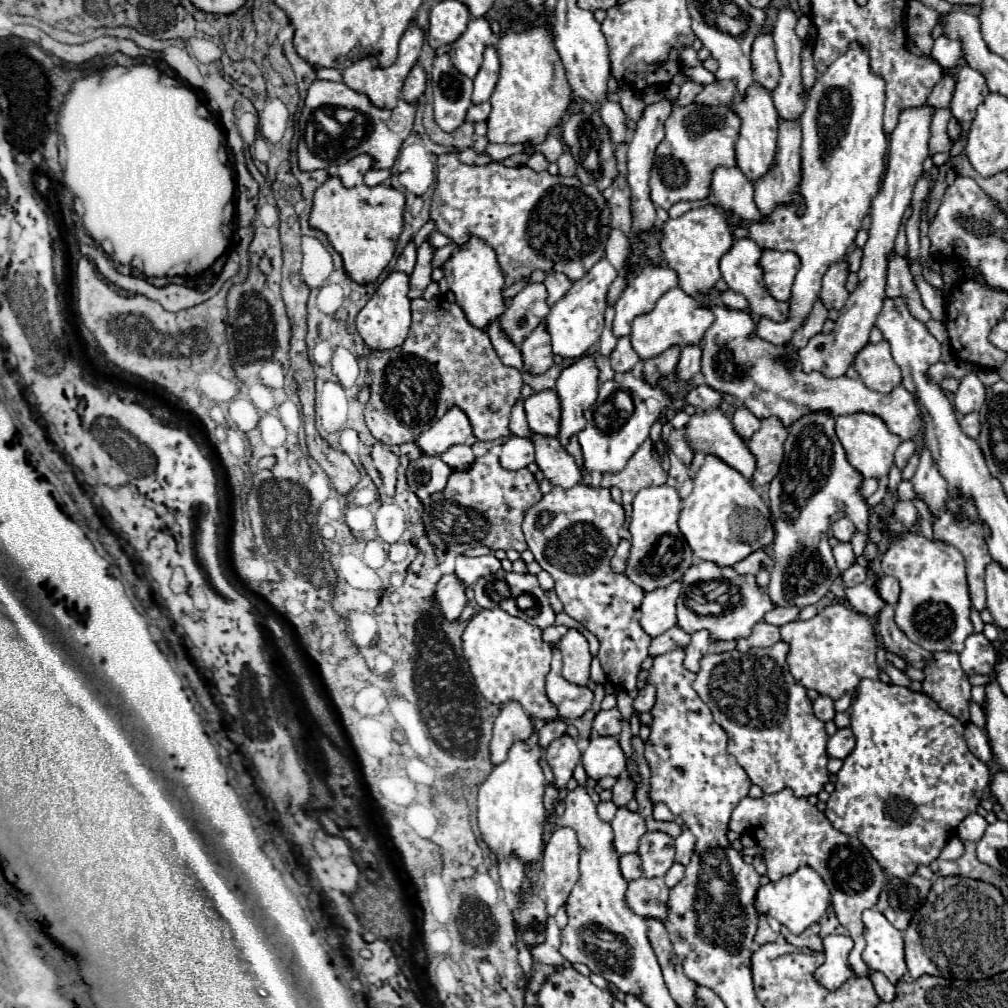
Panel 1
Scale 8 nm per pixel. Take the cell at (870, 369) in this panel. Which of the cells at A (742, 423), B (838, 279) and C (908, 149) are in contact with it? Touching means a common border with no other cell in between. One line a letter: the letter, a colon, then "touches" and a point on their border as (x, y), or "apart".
A: apart
B: apart
C: touches (858, 353)

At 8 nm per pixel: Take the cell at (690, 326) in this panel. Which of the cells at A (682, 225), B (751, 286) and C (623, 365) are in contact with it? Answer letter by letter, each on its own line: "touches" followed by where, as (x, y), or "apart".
A: touches (690, 294)
B: apart
C: touches (634, 348)

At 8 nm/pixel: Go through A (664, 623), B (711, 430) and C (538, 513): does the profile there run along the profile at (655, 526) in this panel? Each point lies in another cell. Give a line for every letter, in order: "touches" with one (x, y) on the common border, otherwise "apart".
A: touches (664, 586)
B: apart
C: touches (635, 583)

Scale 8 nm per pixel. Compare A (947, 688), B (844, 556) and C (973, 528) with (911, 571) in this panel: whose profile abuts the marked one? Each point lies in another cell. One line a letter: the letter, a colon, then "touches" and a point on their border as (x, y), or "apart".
A: touches (946, 650)
B: apart
C: touches (965, 566)

